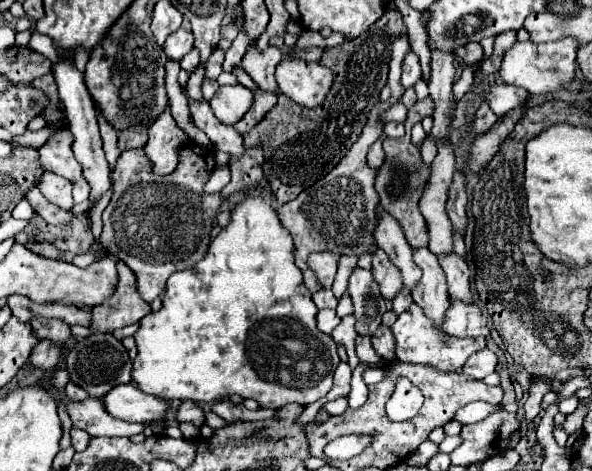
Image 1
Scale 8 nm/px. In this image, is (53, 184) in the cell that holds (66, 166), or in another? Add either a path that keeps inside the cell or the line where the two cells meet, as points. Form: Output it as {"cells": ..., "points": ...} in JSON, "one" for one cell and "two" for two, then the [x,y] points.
{"cells":"two","points":[[45,170],[61,175],[72,183],[72,197],[75,204]]}

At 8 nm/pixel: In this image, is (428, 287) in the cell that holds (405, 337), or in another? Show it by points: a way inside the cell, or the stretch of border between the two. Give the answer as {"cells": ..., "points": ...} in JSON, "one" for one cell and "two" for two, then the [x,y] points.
{"cells":"two","points":[[414,303],[424,310],[427,318],[435,326],[441,328]]}

